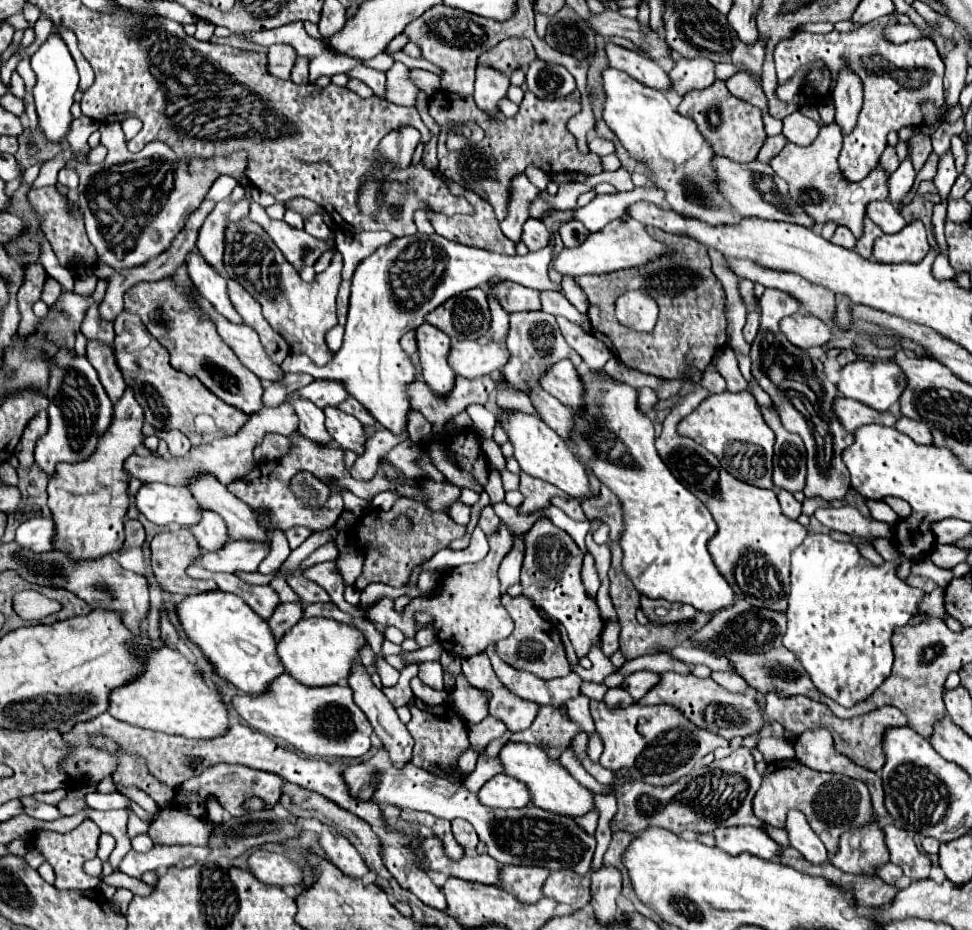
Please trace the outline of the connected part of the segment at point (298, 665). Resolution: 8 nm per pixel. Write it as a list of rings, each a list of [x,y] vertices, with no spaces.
[[[311,617],[301,619],[293,625],[283,639],[277,643],[277,655],[285,671],[305,685],[335,685],[347,679],[351,663],[357,659],[359,647],[365,643],[365,637],[355,627],[343,625],[335,619]]]

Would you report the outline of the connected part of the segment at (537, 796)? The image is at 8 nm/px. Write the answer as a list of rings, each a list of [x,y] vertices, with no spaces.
[[[507,741],[499,751],[499,759],[501,759],[501,765],[509,777],[515,777],[515,779],[527,783],[533,805],[549,809],[559,815],[571,815],[571,817],[585,815],[595,807],[593,793],[587,791],[585,787],[581,787],[559,761],[547,759],[545,751],[541,751],[539,747]]]

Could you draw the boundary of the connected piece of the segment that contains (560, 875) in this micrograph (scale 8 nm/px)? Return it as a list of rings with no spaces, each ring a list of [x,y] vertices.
[[[551,871],[543,885],[543,895],[577,911],[589,903],[589,881],[575,871]]]

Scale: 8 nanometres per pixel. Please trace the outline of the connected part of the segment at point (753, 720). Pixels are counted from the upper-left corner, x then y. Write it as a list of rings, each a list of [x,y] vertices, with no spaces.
[[[663,673],[661,681],[655,687],[651,687],[649,693],[643,699],[639,699],[637,703],[677,707],[681,711],[681,715],[685,715],[693,725],[697,725],[709,733],[721,735],[725,739],[733,739],[737,735],[747,737],[747,735],[753,735],[763,729],[763,717],[759,713],[759,705],[755,701],[755,695],[753,693],[745,693],[745,695],[729,693],[727,689],[717,685],[711,677],[699,679],[691,673],[689,675]]]

